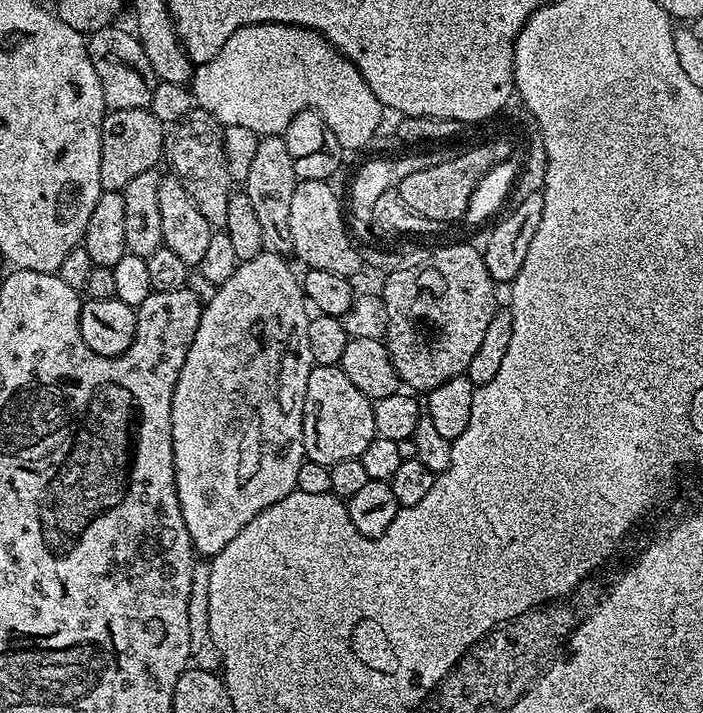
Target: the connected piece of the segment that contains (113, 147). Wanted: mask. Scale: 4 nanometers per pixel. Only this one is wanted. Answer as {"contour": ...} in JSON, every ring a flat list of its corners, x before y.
{"contour":[[146,108,111,109,102,122,102,170,100,186,106,192,123,192,138,174,156,168,164,155,166,126]]}

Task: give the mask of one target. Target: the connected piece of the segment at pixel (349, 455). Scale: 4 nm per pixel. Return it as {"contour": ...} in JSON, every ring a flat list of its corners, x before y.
{"contour":[[316,364,310,370,310,382,306,382,304,399,304,455,307,459,331,468,338,462,358,460,362,450,375,438,373,401,369,400,339,366]]}

